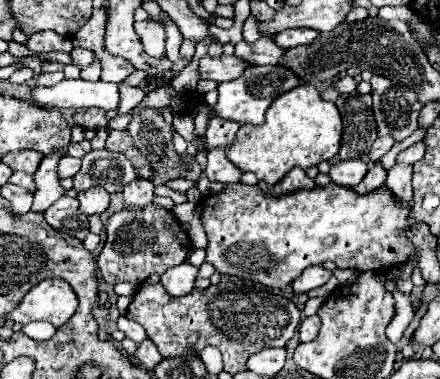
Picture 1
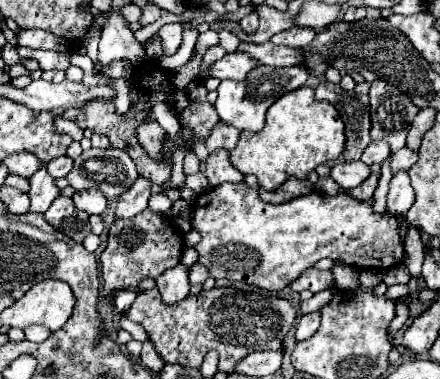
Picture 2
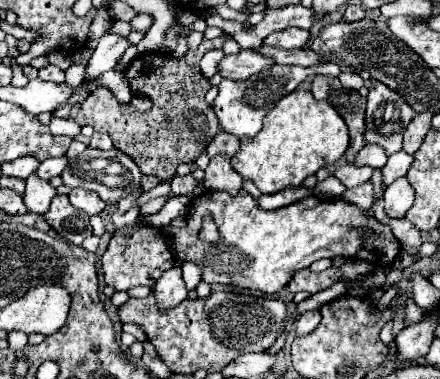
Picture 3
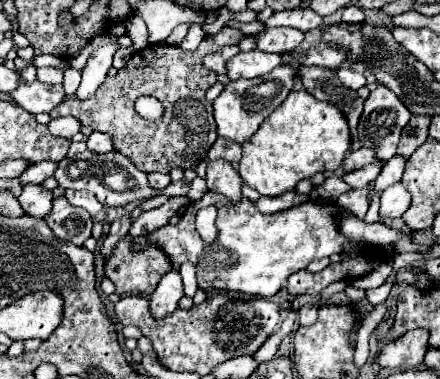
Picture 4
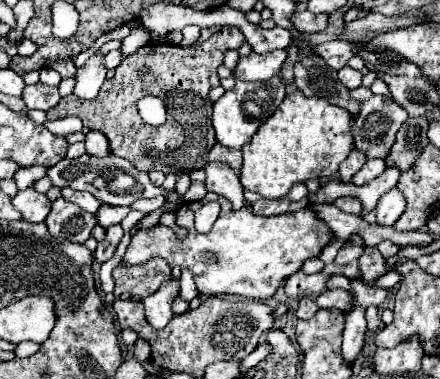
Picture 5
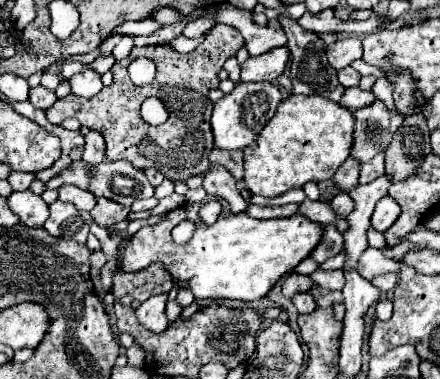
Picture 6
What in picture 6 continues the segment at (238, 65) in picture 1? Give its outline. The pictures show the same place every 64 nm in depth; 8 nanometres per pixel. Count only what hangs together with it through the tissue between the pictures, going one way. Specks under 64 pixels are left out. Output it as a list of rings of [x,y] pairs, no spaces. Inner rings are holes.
[[[274,48],[266,54],[260,56],[250,56],[242,66],[240,66],[240,80],[242,82],[274,82],[282,72],[288,62],[288,48]]]

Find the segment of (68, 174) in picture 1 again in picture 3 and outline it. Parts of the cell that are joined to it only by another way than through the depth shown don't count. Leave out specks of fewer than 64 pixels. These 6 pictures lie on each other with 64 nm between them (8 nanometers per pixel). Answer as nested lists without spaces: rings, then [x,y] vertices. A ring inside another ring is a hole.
[[[62,156],[62,158],[48,158],[40,164],[40,168],[34,172],[38,176],[44,176],[44,180],[50,180],[54,176],[60,176],[68,166],[68,158]]]

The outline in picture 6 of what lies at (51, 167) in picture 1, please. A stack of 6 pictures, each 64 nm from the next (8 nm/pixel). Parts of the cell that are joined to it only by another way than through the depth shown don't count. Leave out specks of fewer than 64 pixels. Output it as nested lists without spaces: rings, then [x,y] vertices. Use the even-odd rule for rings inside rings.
[[[24,190],[24,192],[12,192],[12,196],[8,198],[8,204],[12,208],[12,212],[16,212],[20,216],[20,222],[28,224],[28,226],[42,226],[48,218],[48,204],[36,196],[32,190]]]

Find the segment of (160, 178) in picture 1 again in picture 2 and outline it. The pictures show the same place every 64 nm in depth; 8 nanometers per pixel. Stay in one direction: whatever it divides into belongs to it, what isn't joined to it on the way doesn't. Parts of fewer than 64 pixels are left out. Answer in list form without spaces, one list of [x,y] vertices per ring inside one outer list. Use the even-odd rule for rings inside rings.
[[[150,118],[148,122],[144,122],[136,128],[136,138],[138,138],[140,146],[148,152],[150,158],[154,158],[154,160],[162,158],[162,154],[164,154],[162,142],[166,138],[166,132],[160,128],[160,124],[154,118]]]

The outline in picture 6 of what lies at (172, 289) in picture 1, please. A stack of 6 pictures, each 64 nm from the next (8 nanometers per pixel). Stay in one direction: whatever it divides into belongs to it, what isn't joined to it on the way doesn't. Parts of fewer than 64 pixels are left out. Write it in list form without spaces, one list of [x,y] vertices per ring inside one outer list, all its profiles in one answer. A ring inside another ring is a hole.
[[[156,294],[156,296],[148,298],[146,302],[142,302],[136,308],[136,316],[138,316],[140,324],[144,324],[148,330],[152,330],[156,334],[164,332],[168,328],[166,302],[168,302],[168,294]]]

